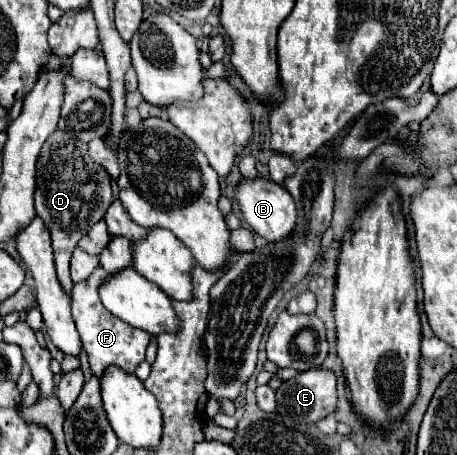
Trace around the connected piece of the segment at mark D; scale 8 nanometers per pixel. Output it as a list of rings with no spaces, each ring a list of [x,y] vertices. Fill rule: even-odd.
[[[55,131],[41,149],[37,161],[37,189],[35,189],[35,209],[39,217],[47,223],[53,239],[55,269],[63,291],[69,295],[73,281],[69,277],[69,259],[77,241],[97,223],[107,207],[111,205],[111,185],[109,175],[103,167],[95,165],[87,155],[87,143],[73,139],[67,131]]]

